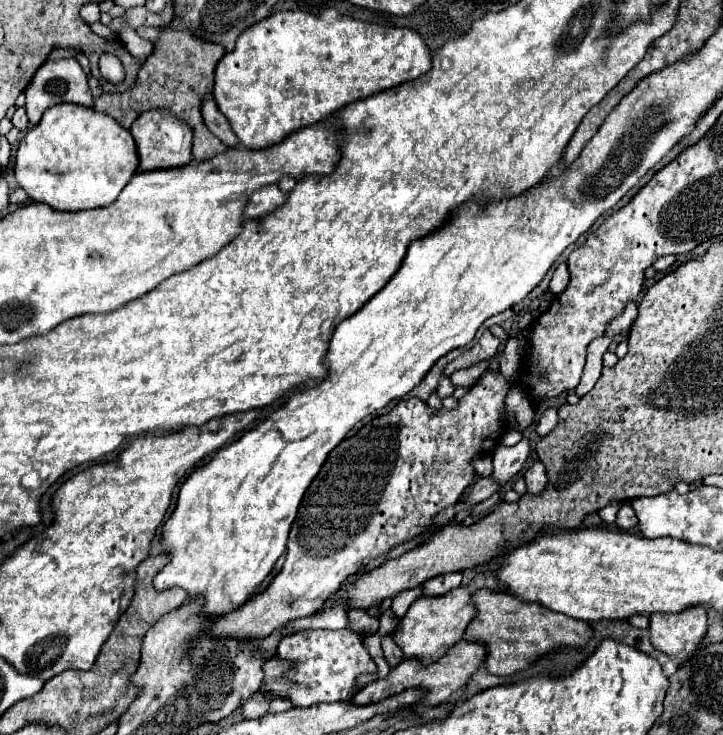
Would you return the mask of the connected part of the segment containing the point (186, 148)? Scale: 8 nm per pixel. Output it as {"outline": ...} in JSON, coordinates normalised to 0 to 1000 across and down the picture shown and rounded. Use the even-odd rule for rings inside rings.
{"outline":[[[225,148],[203,151],[187,162],[178,178],[187,189],[189,211],[192,211],[192,227],[187,235],[250,227],[264,222],[264,192],[267,192],[264,176],[250,162],[242,162],[242,156],[237,156],[234,151],[225,151]]]}

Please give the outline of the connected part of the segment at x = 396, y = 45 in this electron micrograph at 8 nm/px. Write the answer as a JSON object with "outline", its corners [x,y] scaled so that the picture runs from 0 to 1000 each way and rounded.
{"outline":[[[452,12],[436,23],[419,15],[383,15],[339,39],[320,72],[311,72],[297,91],[295,132],[303,151],[320,167],[322,181],[342,203],[369,203],[389,195],[402,181],[436,170],[477,140],[513,132],[557,110],[571,110],[596,94],[596,69],[568,39],[530,37],[494,29]]]}

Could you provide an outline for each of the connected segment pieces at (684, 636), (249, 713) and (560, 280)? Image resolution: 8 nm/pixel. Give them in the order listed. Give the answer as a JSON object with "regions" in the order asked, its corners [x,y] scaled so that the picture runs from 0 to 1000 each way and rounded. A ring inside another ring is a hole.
{"regions":[[[[970,823],[950,826],[939,834],[900,834],[898,845],[903,880],[928,891],[934,902],[945,902],[978,859],[978,837]]],[[[355,940],[350,946],[344,946],[336,956],[333,956],[333,970],[339,978],[358,978],[364,973],[369,973],[372,967],[372,956],[376,951],[369,948],[364,940]]],[[[773,358],[770,366],[768,366],[768,371],[765,371],[765,380],[762,380],[759,393],[762,393],[765,401],[773,401],[773,399],[784,390],[784,385],[787,385],[787,369],[784,369],[784,361],[781,361],[781,358]]]]}

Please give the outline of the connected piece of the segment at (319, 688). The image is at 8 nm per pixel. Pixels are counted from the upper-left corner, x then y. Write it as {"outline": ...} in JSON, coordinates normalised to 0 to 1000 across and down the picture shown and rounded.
{"outline":[[[419,859],[389,869],[383,880],[386,897],[411,899],[414,905],[400,913],[394,924],[361,932],[361,937],[378,948],[400,948],[408,962],[427,962],[450,954],[480,954],[485,951],[491,921],[502,916],[519,916],[521,905],[502,880],[502,869],[483,859]]]}

